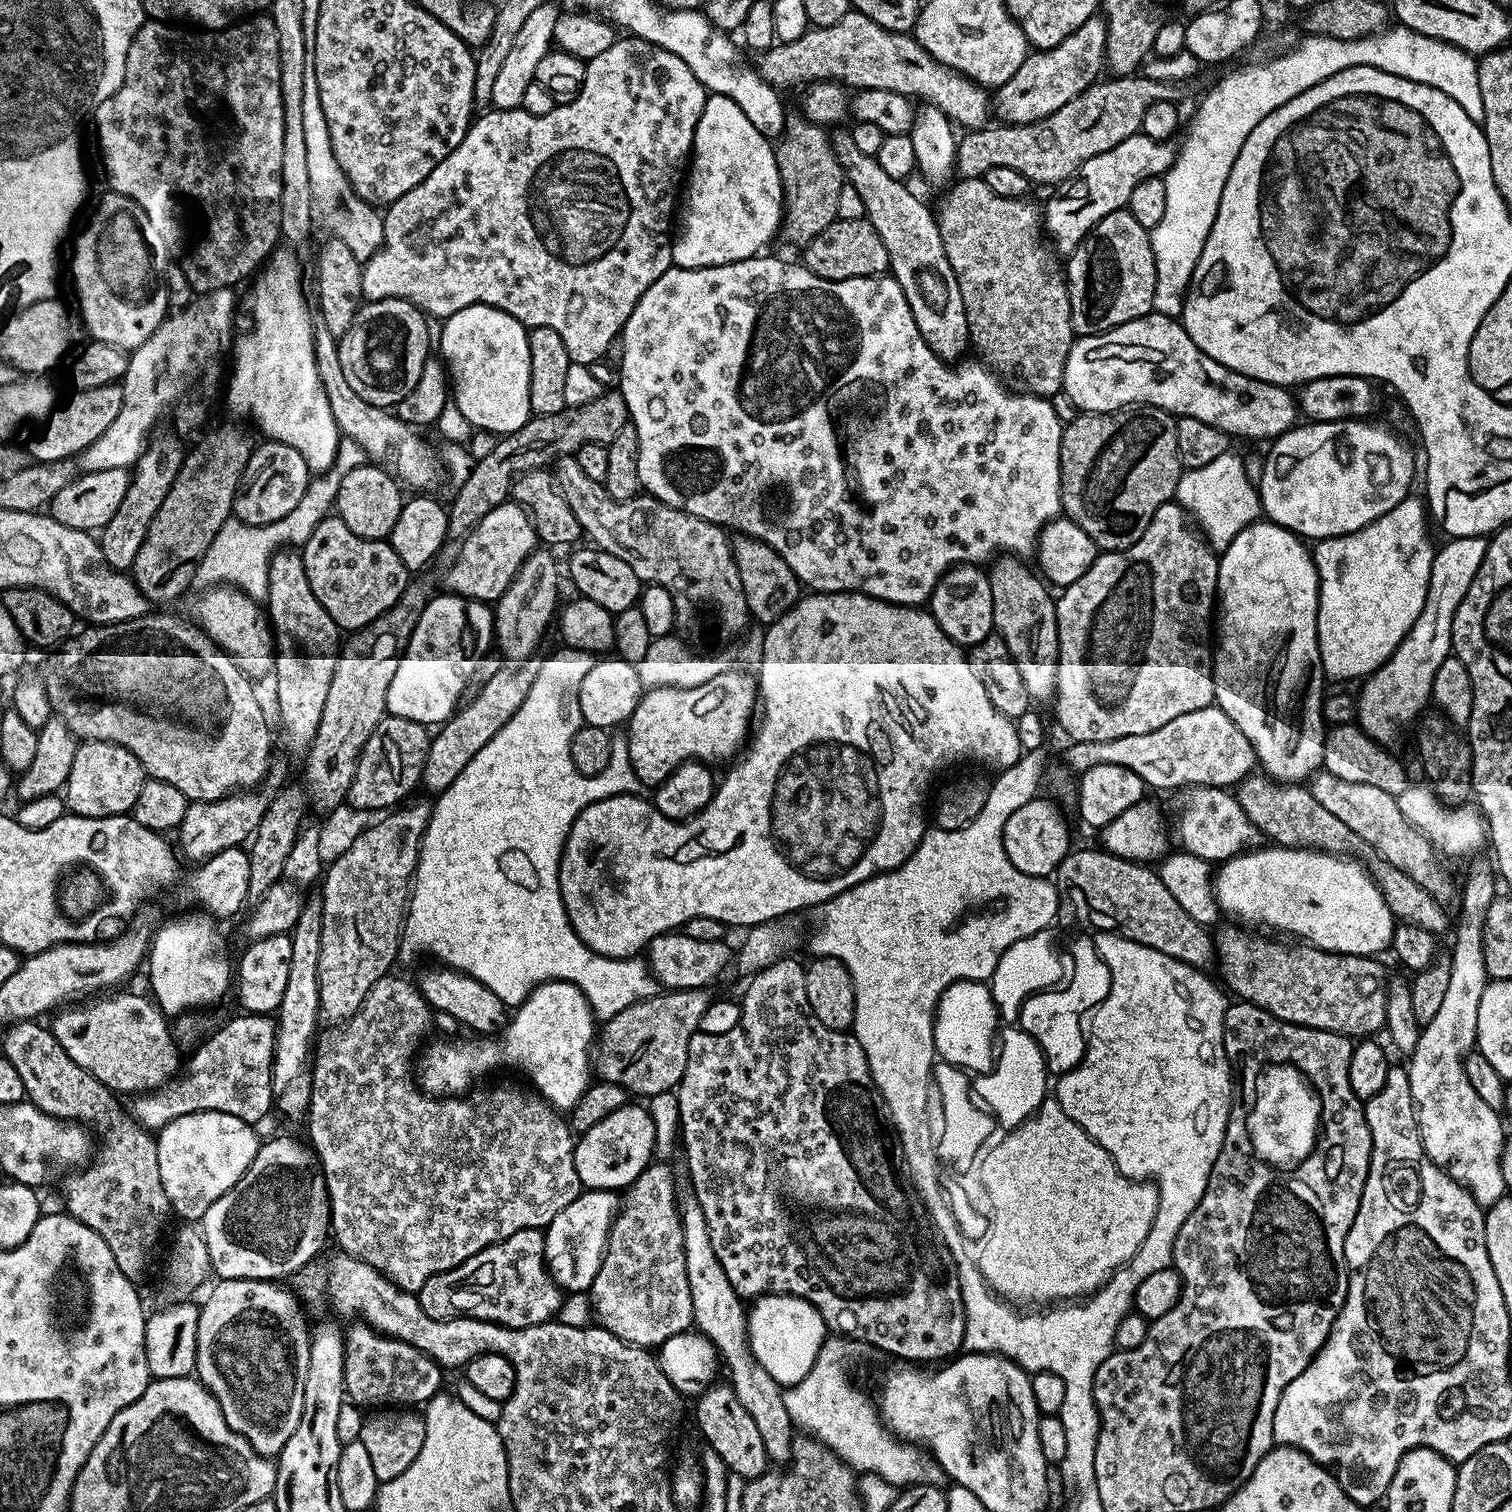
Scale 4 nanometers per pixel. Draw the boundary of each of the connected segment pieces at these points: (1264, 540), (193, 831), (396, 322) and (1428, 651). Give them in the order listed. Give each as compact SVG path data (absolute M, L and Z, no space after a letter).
M1257 522L1246 526L1230 546L1226 546L1219 553L1218 582L1216 583L1216 598L1218 601L1218 619L1214 624L1214 663L1212 665L1212 677L1214 678L1214 690L1216 691L1215 707L1221 708L1246 734L1250 746L1254 746L1259 767L1263 775L1271 776L1273 780L1282 784L1295 784L1309 779L1323 765L1323 750L1326 735L1326 721L1322 715L1322 705L1326 695L1326 677L1324 668L1320 665L1320 647L1316 637L1316 615L1318 614L1318 598L1320 597L1320 579L1316 573L1316 564L1312 560L1312 553L1306 547L1305 541L1297 536L1289 528L1283 528L1280 524L1271 522Z
M244 790L239 794L230 794L223 800L197 803L178 829L179 855L185 861L188 859L192 866L199 866L220 852L247 845L268 813L269 797L259 796L258 793L256 790Z
M406 298L369 300L361 307L347 335L341 337L339 343L340 361L346 374L346 382L350 382L350 387L354 389L354 394L358 394L358 398L366 398L366 402L374 406L392 410L418 386L430 359L427 322L429 323L425 313Z
M1457 536L1449 539L1435 549L1430 566L1430 582L1426 586L1426 602L1422 606L1422 614L1414 622L1414 626L1402 638L1402 642L1390 654L1390 658L1378 671L1363 681L1364 689L1358 692L1356 702L1355 723L1370 739L1383 746L1391 745L1390 742L1396 736L1400 724L1408 724L1417 719L1429 707L1432 699L1432 687L1434 686L1434 674L1438 674L1438 666L1452 652L1452 623L1454 614L1466 598L1466 590L1470 590L1470 582L1478 574L1478 566L1482 564L1482 558L1488 549L1488 540L1482 536Z

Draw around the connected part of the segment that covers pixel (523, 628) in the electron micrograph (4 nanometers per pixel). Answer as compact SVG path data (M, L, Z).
M537 550L526 558L526 562L520 567L518 574L512 583L504 591L494 604L494 630L496 642L505 656L516 661L523 662L533 655L532 652L540 644L540 639L544 636L544 631L548 628L548 623L552 620L552 615L556 612L556 595L560 592L560 576L562 580L562 568L556 565L556 560L551 556L551 551Z

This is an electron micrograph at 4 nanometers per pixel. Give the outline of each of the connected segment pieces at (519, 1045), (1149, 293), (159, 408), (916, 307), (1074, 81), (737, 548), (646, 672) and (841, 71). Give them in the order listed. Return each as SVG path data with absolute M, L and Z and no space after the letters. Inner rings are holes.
M549 980L540 985L515 1012L495 1038L472 1038L476 1040L468 1040L465 1044L436 1044L428 1053L425 1051L424 1061L422 1056L418 1064L419 1087L436 1098L456 1098L467 1093L479 1076L484 1076L495 1068L517 1068L522 1075L528 1076L529 1082L533 1084L529 1085L553 1108L575 1108L590 1083L588 1072L590 1076L594 1068L594 1041L598 1036L598 1021L582 990L565 980Z
M1126 210L1111 212L1102 218L1082 238L1082 242L1070 253L1066 260L1066 283L1070 310L1072 311L1072 331L1077 337L1098 336L1112 328L1137 320L1153 311L1156 267L1154 250L1149 229L1144 228Z
M219 288L213 292L197 295L191 304L173 311L154 332L129 355L128 369L122 381L120 409L114 422L106 426L106 430L93 444L85 448L78 456L78 464L84 472L98 470L114 470L115 468L131 469L138 457L148 447L152 427L156 419L180 396L180 405L176 408L176 416L182 423L188 424L203 414L204 396L212 392L212 388L221 387L222 377L226 372L226 356L224 347L234 340L232 323L236 320L236 296L232 288Z
M837 127L830 139L845 181L858 190L865 217L874 226L878 238L882 238L882 246L886 246L890 274L898 286L902 286L902 294L906 294L910 314L914 314L914 322L922 338L939 360L956 362L952 360L970 348L966 306L962 306L962 290L958 286L954 266L950 266L950 258L946 258L933 209L928 209L907 188L909 185L905 181L890 178L890 174L878 166L874 156L862 154L847 127Z
M1103 15L1090 17L1085 24L1078 26L1058 46L1043 50L1029 51L1028 57L1018 66L1014 78L994 92L994 112L1001 116L1004 124L1033 124L1054 110L1062 110L1070 98L1082 94L1105 71L1106 26Z
M737 535L732 540L732 553L738 562L738 572L742 578L742 588L746 594L748 615L757 625L772 624L782 614L786 614L802 595L800 579L786 566L786 562L764 540L756 540L752 536Z
M753 627L739 641L739 644L741 644L737 650L724 650L712 656L700 656L690 652L684 644L686 642L679 635L669 634L655 637L646 652L646 657L642 658L642 662L637 665L639 680L642 681L645 689L693 688L694 686L705 685L710 679L716 678L718 674L733 671L733 668L737 665L735 663L741 657L746 659L747 665L745 667L747 669L759 669L764 653L764 633L765 631L761 627Z
M850 11L834 26L822 26L821 28L809 27L808 31L802 34L794 42L779 42L767 48L765 52L759 53L755 57L754 67L760 76L777 90L813 84L816 80L835 80L837 84L847 86L852 90L894 90L898 94L909 98L917 98L927 104L937 107L942 114L948 116L953 125L959 126L964 130L975 130L983 128L989 123L990 116L990 92L980 84L975 84L970 78L963 76L961 72L956 72L953 68L948 68L938 62L930 55L925 48L916 40L915 35L907 32L891 32L878 22L866 18L866 14L858 11Z

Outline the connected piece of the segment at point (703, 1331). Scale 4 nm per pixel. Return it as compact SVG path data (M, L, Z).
M694 1196L681 1199L681 1247L687 1264L687 1280L691 1290L693 1323L701 1335L717 1348L721 1361L728 1364L730 1386L761 1431L769 1461L787 1463L792 1456L796 1428L784 1405L783 1387L754 1358L748 1342L747 1309L743 1299L730 1285L714 1254L711 1227Z

